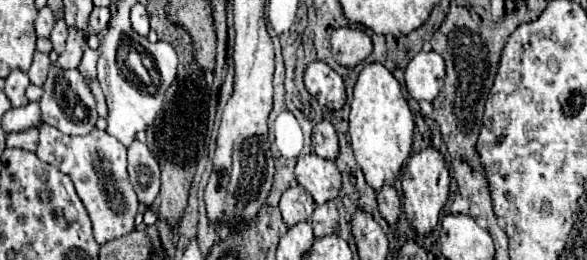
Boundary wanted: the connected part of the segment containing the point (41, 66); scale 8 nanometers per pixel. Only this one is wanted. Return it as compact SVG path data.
M34 52L34 62L28 70L30 82L36 84L36 86L42 86L46 76L48 76L48 70L50 70L50 56L42 54L42 52Z

